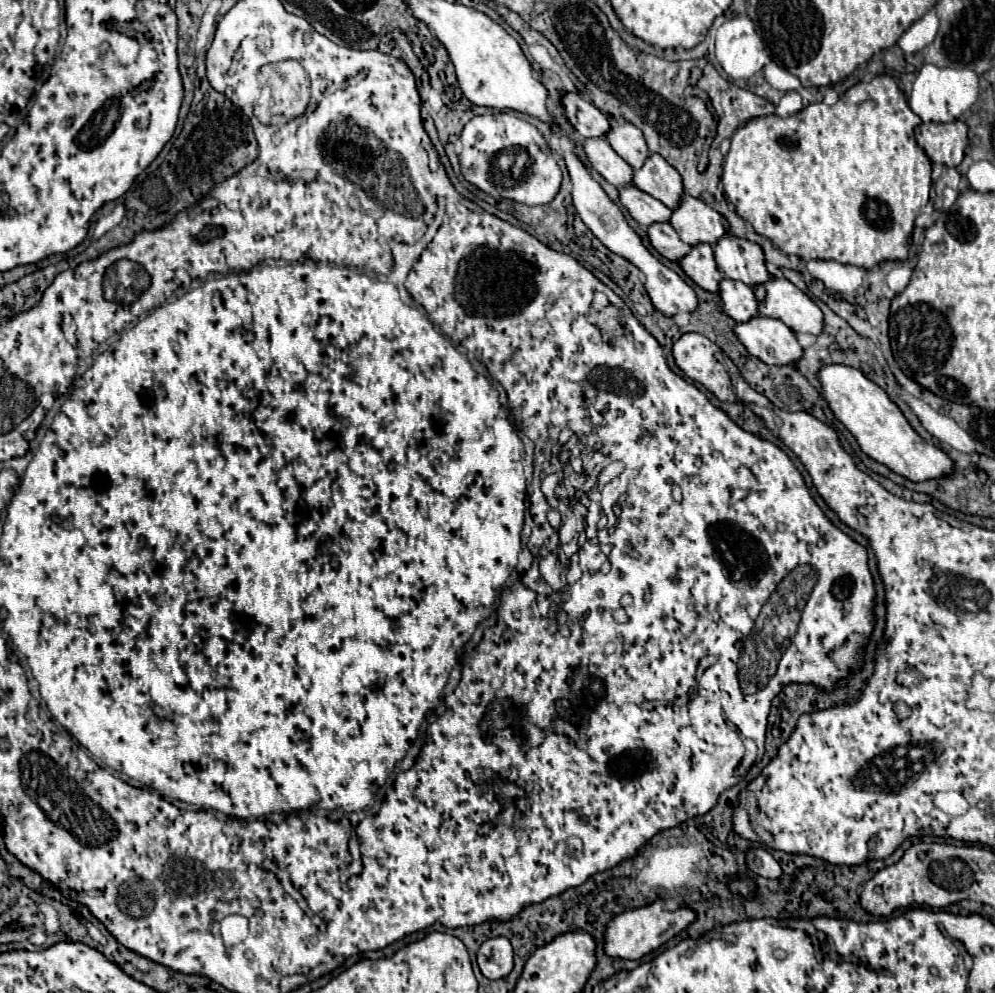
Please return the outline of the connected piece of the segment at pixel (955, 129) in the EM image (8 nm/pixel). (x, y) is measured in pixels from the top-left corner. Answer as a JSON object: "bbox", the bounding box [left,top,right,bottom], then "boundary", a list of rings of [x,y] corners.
{"bbox":[915,121,967,167],"boundary":[[[963,121],[921,123],[915,129],[915,139],[933,163],[957,167],[967,147],[967,125]]]}

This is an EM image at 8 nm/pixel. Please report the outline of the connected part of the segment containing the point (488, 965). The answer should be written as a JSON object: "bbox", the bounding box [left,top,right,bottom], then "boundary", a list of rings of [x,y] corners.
{"bbox":[477,937,513,973],"boundary":[[[507,937],[487,939],[477,953],[481,973],[509,973],[513,969],[513,951]]]}

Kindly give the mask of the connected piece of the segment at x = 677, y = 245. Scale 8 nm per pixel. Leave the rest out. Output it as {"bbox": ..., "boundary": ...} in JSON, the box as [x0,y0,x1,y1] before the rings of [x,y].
{"bbox":[647,223,689,261],"boundary":[[[669,223],[649,225],[647,235],[649,235],[651,245],[669,261],[677,261],[681,259],[681,255],[685,255],[685,251],[689,251],[689,245],[677,239],[677,233],[673,231],[673,227],[669,227]]]}

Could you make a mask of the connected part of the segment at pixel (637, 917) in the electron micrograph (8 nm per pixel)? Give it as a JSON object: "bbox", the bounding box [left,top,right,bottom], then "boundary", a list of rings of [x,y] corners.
{"bbox":[603,901,695,959],"boundary":[[[655,901],[641,909],[629,909],[619,915],[615,915],[603,931],[603,949],[609,957],[619,959],[641,959],[649,951],[659,949],[669,939],[679,935],[689,923],[693,923],[695,915],[691,909],[677,909],[677,911],[663,911],[661,901]]]}

